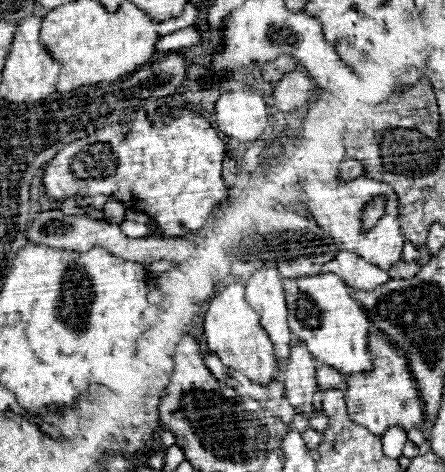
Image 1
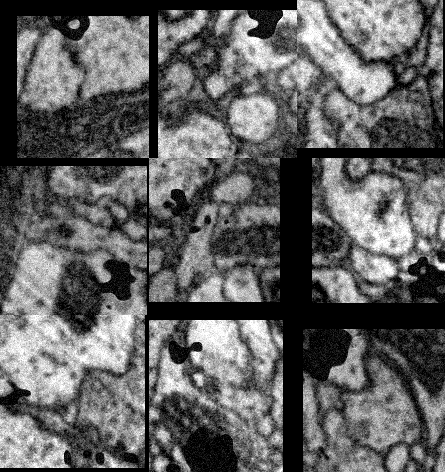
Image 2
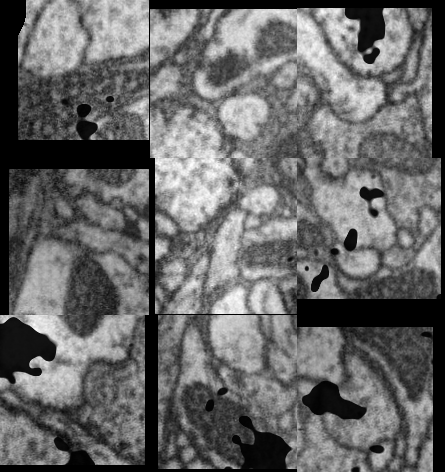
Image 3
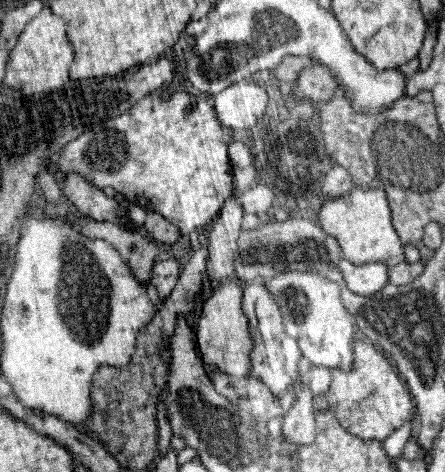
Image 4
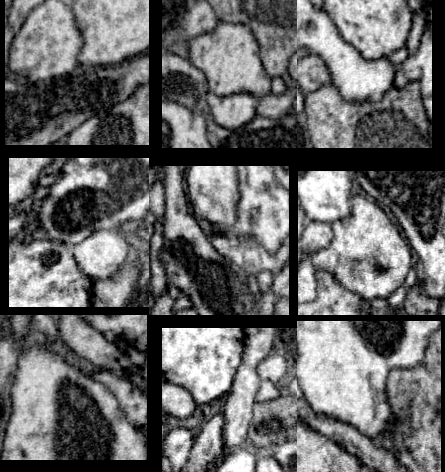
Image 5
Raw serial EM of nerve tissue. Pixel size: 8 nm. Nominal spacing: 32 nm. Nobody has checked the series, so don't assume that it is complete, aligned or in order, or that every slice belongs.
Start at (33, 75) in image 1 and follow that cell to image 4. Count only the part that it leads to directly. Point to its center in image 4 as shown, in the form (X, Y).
(41, 62)

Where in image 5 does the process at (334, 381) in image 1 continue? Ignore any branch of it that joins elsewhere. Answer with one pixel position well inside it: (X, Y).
(318, 235)

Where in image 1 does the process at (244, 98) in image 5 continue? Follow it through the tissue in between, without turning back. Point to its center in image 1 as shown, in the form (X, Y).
(359, 275)

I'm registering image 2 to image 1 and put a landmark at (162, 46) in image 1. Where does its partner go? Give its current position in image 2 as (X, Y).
(175, 50)

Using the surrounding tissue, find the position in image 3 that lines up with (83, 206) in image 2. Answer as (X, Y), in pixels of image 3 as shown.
(94, 209)

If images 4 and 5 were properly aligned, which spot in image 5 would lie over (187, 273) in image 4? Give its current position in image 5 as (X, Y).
(200, 443)

